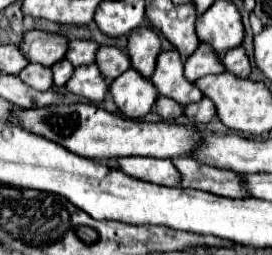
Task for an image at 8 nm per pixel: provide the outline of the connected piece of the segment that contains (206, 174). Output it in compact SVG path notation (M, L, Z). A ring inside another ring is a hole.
M177 157L173 161L181 173L181 187L201 189L219 197L247 197L245 189L241 187L241 177L233 171L217 169L191 157Z

